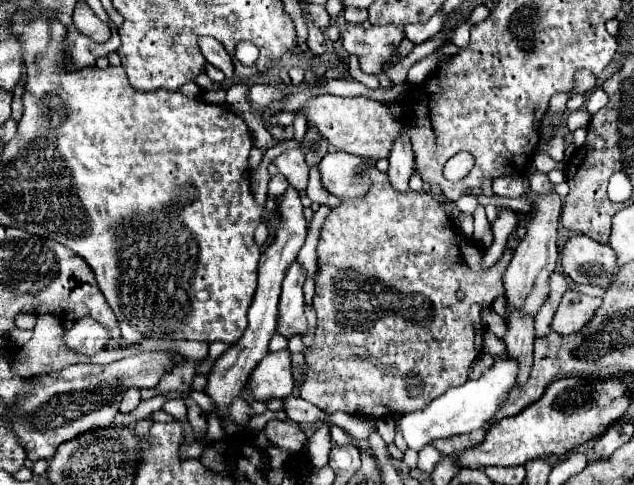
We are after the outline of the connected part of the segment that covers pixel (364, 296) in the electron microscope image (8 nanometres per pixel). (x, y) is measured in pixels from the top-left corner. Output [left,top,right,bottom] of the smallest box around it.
[301,166,511,418]

